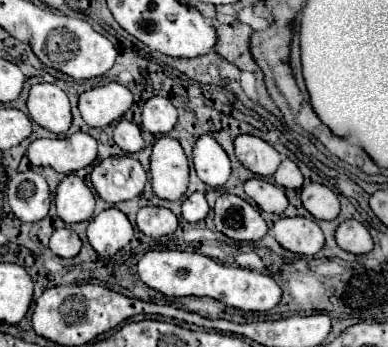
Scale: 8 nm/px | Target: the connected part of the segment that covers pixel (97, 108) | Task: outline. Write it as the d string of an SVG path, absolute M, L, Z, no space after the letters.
M109 82L105 86L91 88L79 96L79 112L89 126L101 128L121 118L133 104L133 94L117 84Z

